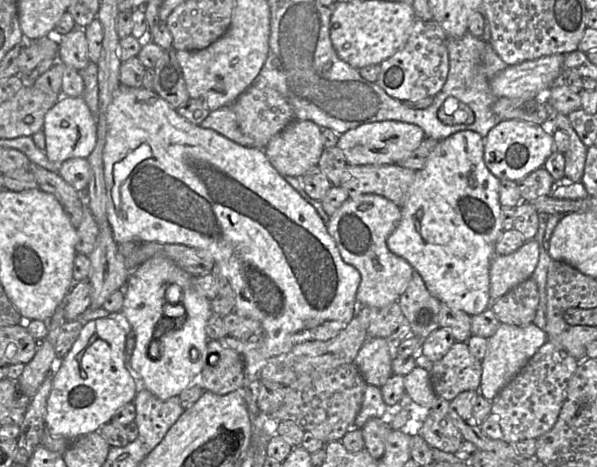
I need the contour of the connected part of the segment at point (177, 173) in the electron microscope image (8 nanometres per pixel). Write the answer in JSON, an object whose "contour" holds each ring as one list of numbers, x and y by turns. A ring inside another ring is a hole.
{"contour":[[120,85,108,106,106,113,107,135,103,149,103,177,106,188,106,210,113,238,117,244,125,242,158,242,161,244,182,244,208,252,229,279,235,296,234,312,239,316,261,323,263,338,256,342,256,347,242,354,247,385,256,383,262,368,272,357,288,353,300,343,307,341,327,341,343,330,357,314,356,293,361,281,359,271,347,264,341,257,336,242,330,236,326,224,315,208,305,201,269,162,263,149,239,145,218,132,201,128,187,121,155,91,144,87,134,88]]}

